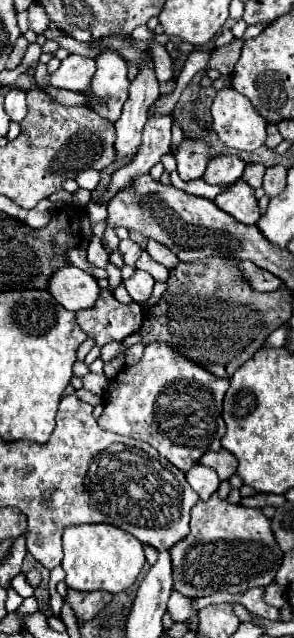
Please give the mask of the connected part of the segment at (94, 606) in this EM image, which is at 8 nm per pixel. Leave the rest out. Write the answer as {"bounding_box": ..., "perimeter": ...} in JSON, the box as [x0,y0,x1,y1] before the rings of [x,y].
{"bounding_box":[65,588,111,620],"perimeter":[[[67,588],[65,602],[73,608],[75,616],[79,620],[93,620],[101,608],[111,602],[109,592],[75,592],[73,588]]]}

